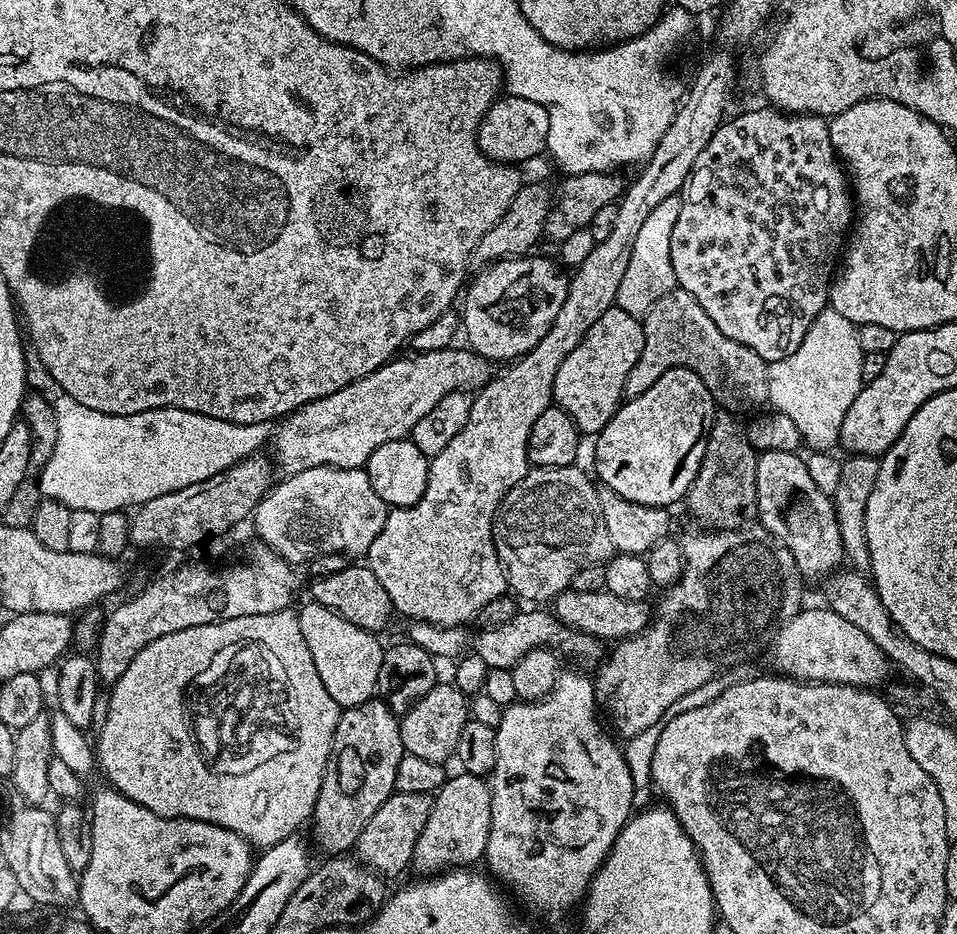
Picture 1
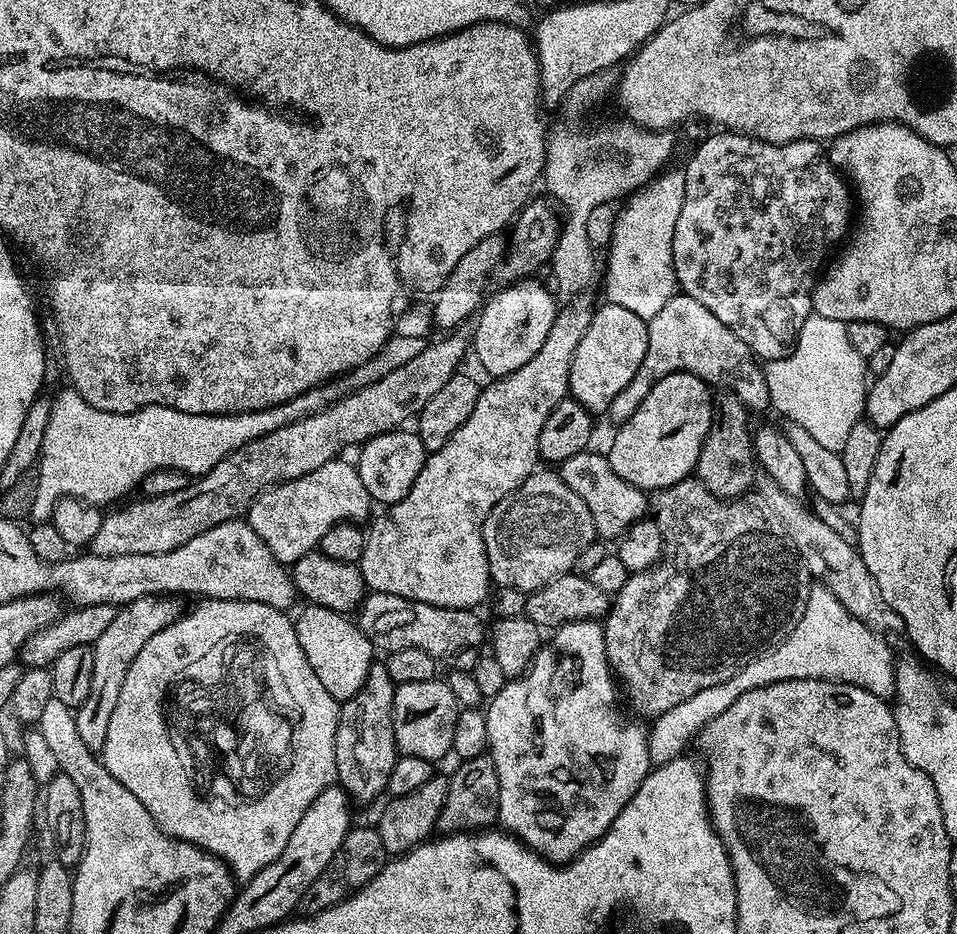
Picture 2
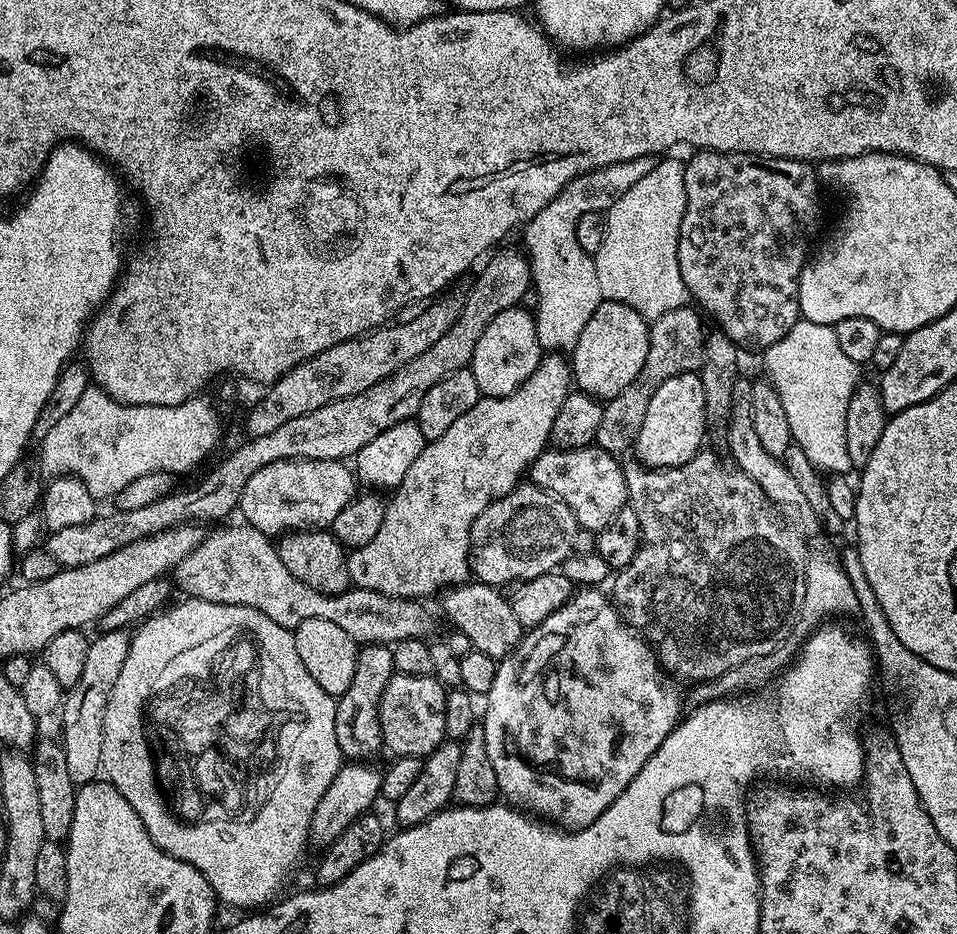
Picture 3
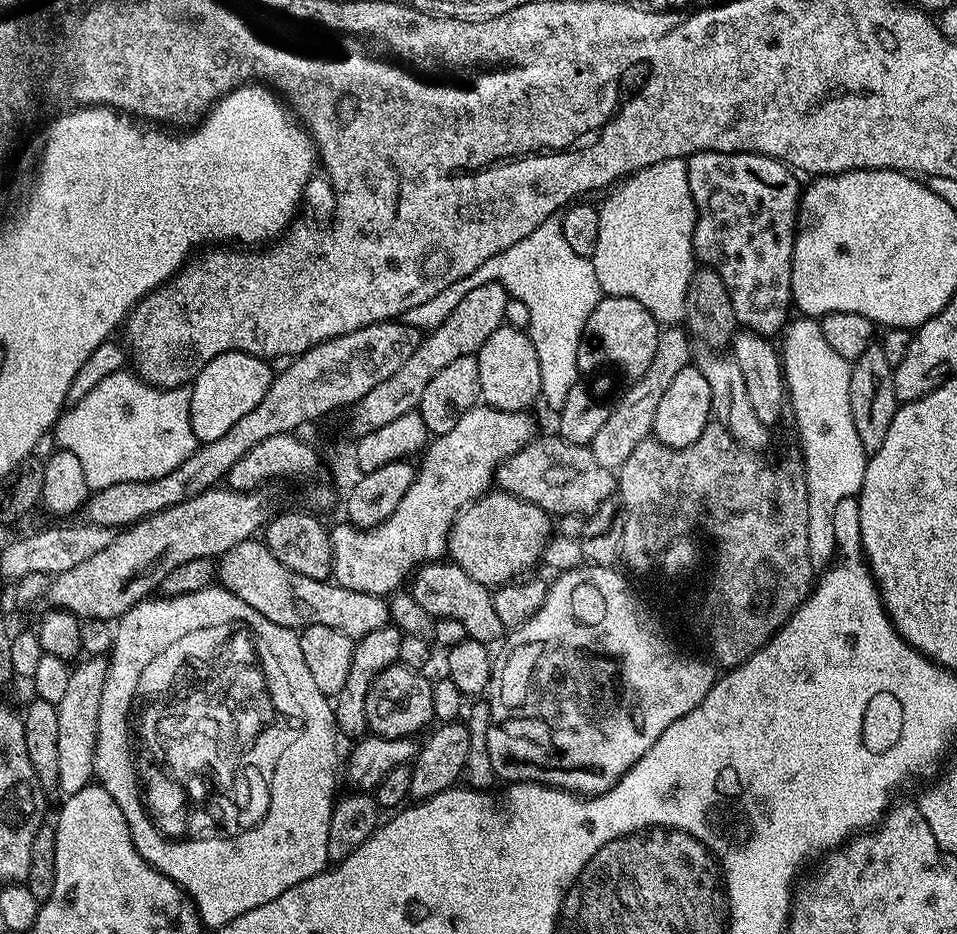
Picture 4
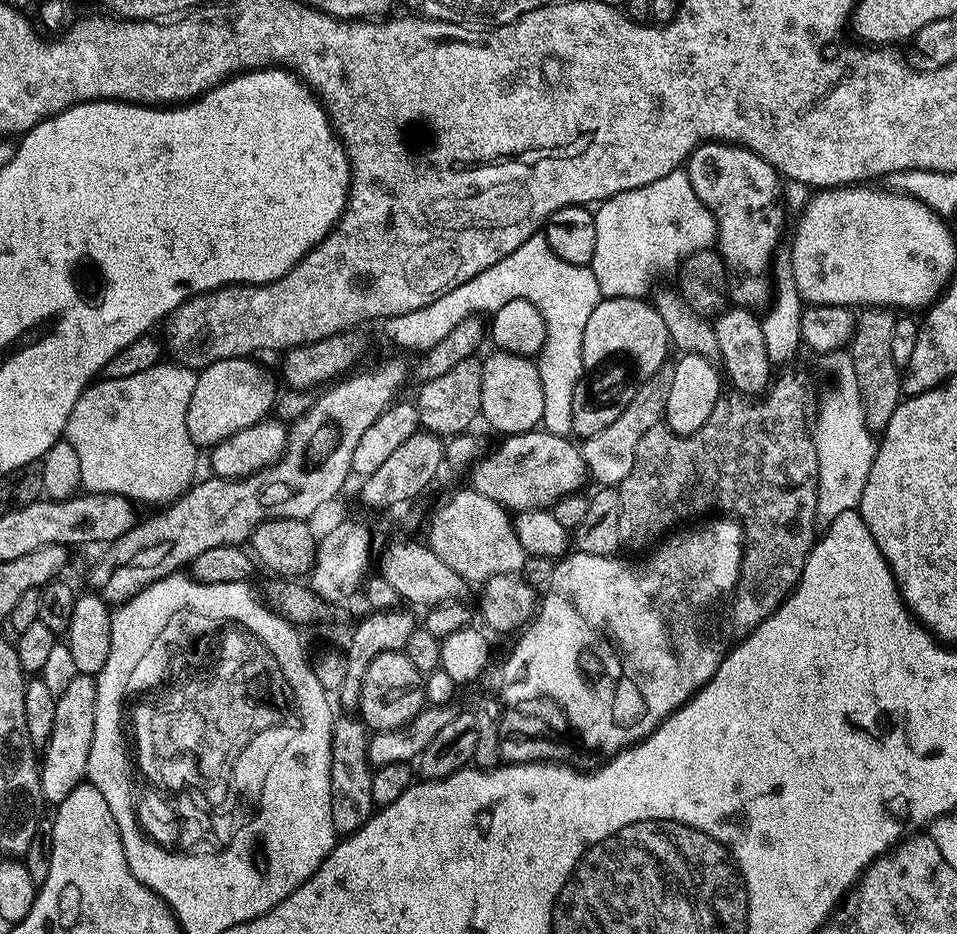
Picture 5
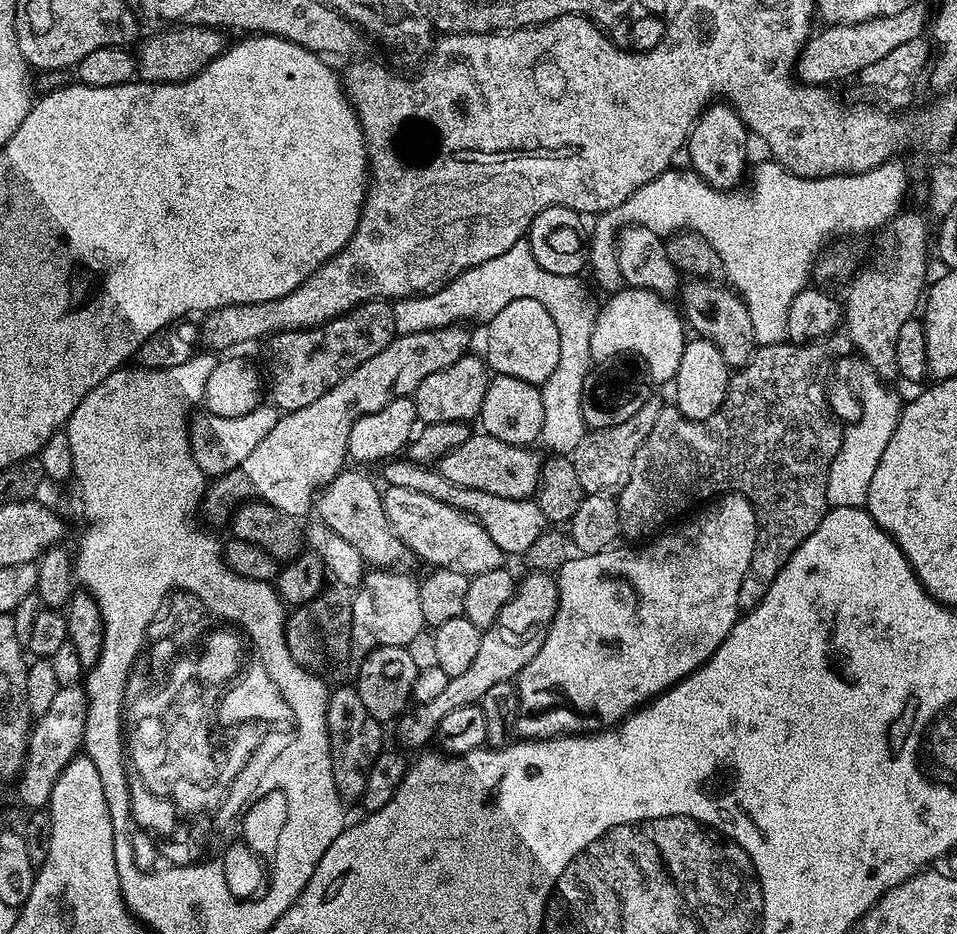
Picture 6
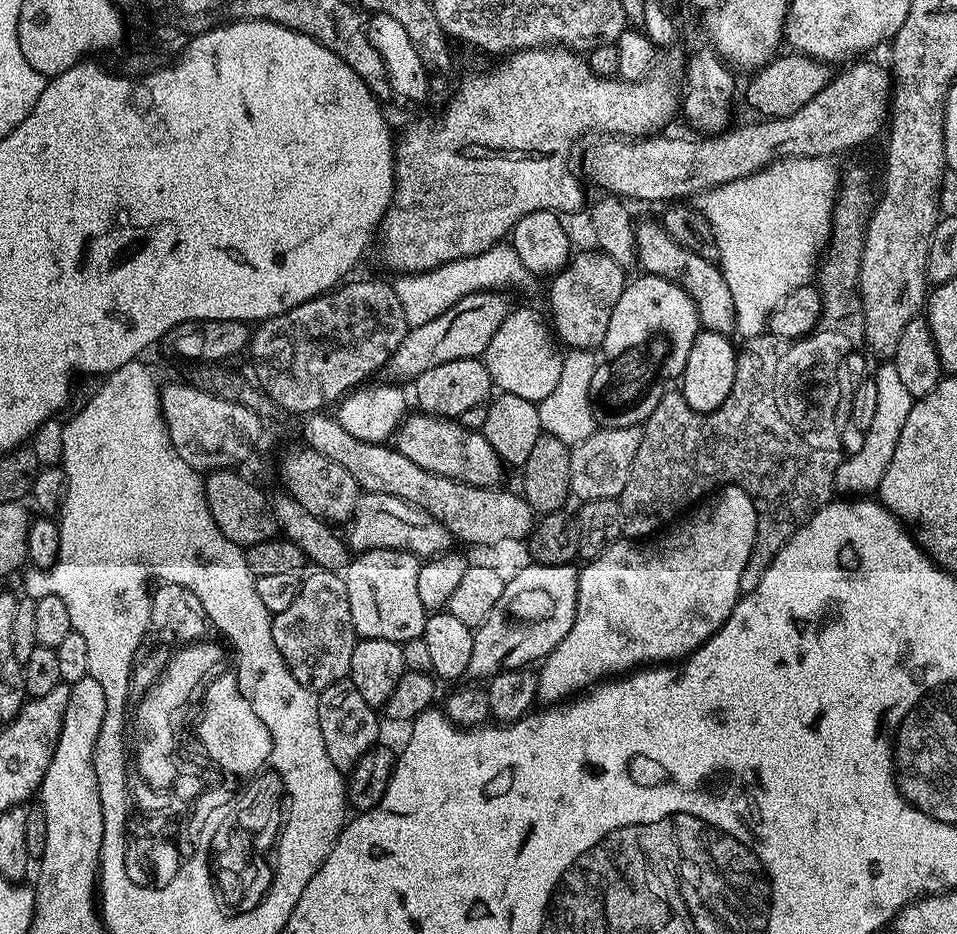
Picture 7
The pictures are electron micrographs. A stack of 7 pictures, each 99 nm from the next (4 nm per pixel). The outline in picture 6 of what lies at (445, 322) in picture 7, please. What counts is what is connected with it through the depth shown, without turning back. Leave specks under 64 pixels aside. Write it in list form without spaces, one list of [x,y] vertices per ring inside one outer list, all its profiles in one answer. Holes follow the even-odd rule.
[[[463,325],[442,327],[438,330],[422,331],[418,334],[397,335],[396,339],[386,346],[379,354],[374,354],[370,362],[362,362],[358,370],[346,374],[338,386],[326,390],[322,398],[310,402],[310,406],[302,406],[302,410],[294,410],[281,415],[280,421],[250,450],[249,456],[242,458],[242,462],[225,476],[217,476],[207,485],[206,495],[202,501],[202,516],[212,524],[220,524],[229,519],[241,502],[263,502],[273,504],[278,510],[297,518],[304,518],[307,512],[311,513],[314,501],[321,488],[340,472],[345,471],[348,460],[348,443],[350,442],[350,426],[358,422],[366,414],[374,414],[374,410],[382,410],[390,402],[403,396],[412,396],[422,386],[422,381],[430,374],[453,365],[458,358],[469,351],[470,336]]]

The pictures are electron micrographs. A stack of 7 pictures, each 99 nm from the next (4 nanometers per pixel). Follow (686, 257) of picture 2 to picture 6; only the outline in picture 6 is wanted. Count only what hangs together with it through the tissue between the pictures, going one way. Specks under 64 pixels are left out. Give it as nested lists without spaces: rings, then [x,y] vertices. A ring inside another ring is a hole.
[[[723,102],[713,103],[701,112],[688,133],[686,156],[688,152],[691,171],[697,172],[711,188],[739,189],[744,167],[748,164],[748,140],[748,127],[738,122],[734,109]]]

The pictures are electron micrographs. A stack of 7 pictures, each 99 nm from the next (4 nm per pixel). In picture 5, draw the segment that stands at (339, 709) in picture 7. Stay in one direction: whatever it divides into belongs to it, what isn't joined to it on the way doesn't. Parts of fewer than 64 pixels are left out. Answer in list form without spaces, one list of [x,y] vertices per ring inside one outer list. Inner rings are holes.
[[[352,714],[340,715],[333,719],[330,742],[330,818],[334,818],[337,837],[343,838],[357,832],[372,817],[370,782],[374,768],[368,762],[370,732],[364,721]]]

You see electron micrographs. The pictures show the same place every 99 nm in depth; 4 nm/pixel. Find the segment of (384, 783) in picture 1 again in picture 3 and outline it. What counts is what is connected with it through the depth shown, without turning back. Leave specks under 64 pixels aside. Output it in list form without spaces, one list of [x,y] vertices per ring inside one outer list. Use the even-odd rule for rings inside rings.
[[[365,644],[357,654],[353,678],[346,692],[336,700],[336,717],[334,718],[334,734],[338,734],[338,746],[341,757],[352,762],[368,762],[382,752],[384,739],[380,729],[378,710],[382,702],[382,690],[386,690],[386,682],[396,672],[394,654],[387,644]]]

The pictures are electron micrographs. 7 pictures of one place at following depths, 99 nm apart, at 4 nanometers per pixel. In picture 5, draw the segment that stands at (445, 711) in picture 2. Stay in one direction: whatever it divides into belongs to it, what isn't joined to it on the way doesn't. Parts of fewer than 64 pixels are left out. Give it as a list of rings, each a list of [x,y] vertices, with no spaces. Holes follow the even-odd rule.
[[[387,652],[378,654],[374,662],[366,670],[366,678],[362,678],[362,694],[358,709],[359,719],[363,720],[369,729],[381,732],[394,730],[408,724],[426,706],[424,699],[425,673],[410,662],[403,652]]]

